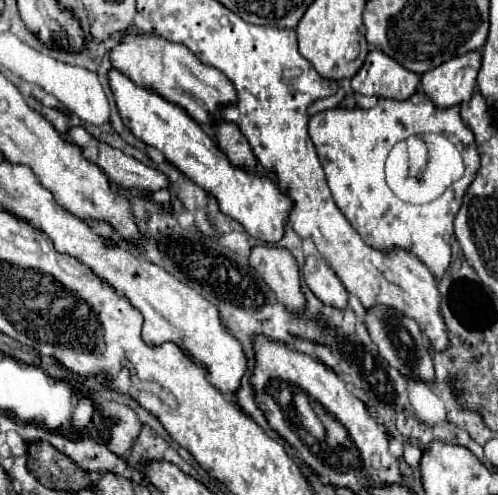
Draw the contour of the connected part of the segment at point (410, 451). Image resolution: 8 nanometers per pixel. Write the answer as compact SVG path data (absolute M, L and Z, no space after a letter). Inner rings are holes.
M405 443L403 445L403 459L405 459L405 463L407 465L411 465L411 467L417 467L419 465L419 459L421 459L421 449L417 447L417 445L411 445L411 443Z

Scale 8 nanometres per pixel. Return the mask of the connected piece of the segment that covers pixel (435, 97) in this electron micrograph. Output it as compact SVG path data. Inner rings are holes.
M471 51L461 57L453 57L447 63L427 71L421 77L425 95L437 107L453 107L469 97L475 91L477 73L481 67L481 51Z

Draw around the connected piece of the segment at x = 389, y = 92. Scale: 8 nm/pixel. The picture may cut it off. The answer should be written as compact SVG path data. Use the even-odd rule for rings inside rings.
M371 49L363 67L353 75L351 89L361 95L381 95L385 99L409 99L417 89L419 77L401 67L379 49Z

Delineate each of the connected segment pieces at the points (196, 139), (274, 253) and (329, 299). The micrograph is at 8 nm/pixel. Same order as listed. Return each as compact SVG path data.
M109 69L107 75L119 115L135 137L159 149L165 159L171 161L183 175L205 187L219 201L221 211L239 221L249 235L267 243L277 243L283 237L285 219L289 217L293 203L279 191L279 185L273 179L259 177L257 173L243 169L233 169L227 157L217 149L217 143L201 129L201 125L191 119L185 109L163 99L155 89L135 85L117 69Z
M277 245L251 247L249 265L277 293L277 299L293 313L305 307L305 297L299 285L299 267L289 249Z
M307 257L303 267L303 277L307 287L321 299L325 305L345 309L347 307L347 291L341 279L335 275L333 269L327 267L325 259L321 257Z

